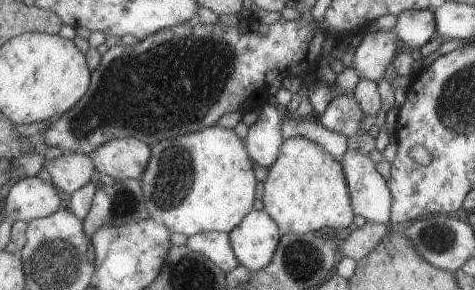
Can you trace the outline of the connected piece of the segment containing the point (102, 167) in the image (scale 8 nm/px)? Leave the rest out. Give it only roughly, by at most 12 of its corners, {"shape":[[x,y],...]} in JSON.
{"shape":[[131,137],[88,157],[106,181],[145,170],[150,146]]}

